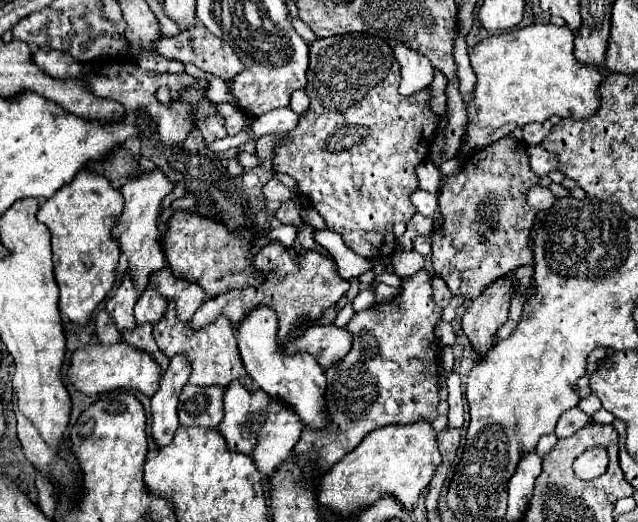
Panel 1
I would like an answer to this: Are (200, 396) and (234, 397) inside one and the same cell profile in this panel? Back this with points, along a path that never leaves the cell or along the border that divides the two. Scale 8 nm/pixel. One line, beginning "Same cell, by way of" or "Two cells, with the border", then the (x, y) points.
Two cells, with the border (218, 429), (219, 425), (223, 422), (224, 419), (224, 388)

